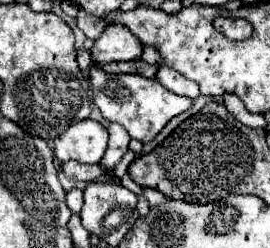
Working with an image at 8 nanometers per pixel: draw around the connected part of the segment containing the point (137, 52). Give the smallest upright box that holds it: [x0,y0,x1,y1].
[90,25,142,63]

